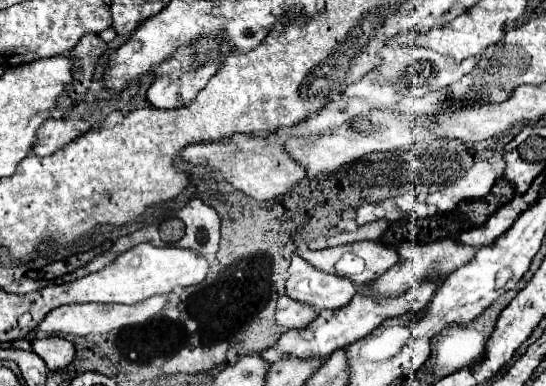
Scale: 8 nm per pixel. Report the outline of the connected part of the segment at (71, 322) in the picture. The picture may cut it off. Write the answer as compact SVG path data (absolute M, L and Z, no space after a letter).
M152 296L140 304L134 306L124 306L124 304L68 304L62 308L52 310L44 320L42 320L42 332L46 334L74 334L74 336L88 336L88 334L106 334L114 328L124 328L124 326L134 326L150 320L156 316L164 306L164 296Z

